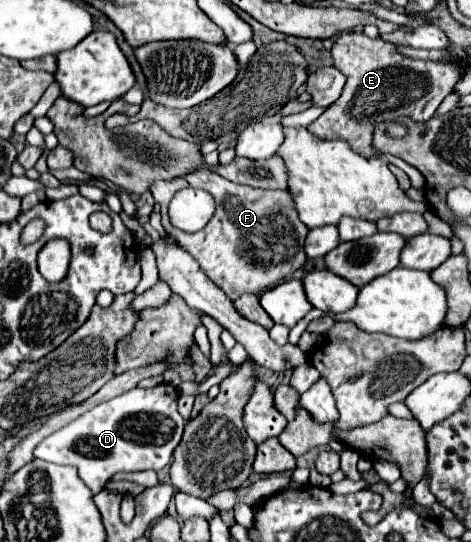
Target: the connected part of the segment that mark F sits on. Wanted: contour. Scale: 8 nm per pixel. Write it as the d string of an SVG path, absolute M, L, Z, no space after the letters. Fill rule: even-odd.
M208 171L208 191L216 199L214 217L200 233L182 233L170 225L168 219L168 203L180 185L190 185L188 177L176 177L170 181L152 183L150 191L154 199L160 203L162 227L168 235L188 251L206 273L232 301L244 293L262 293L264 289L282 283L296 269L300 269L306 261L304 239L308 235L308 227L298 219L294 209L294 201L290 191L264 191L254 189L250 185L232 183L220 177L214 171Z

